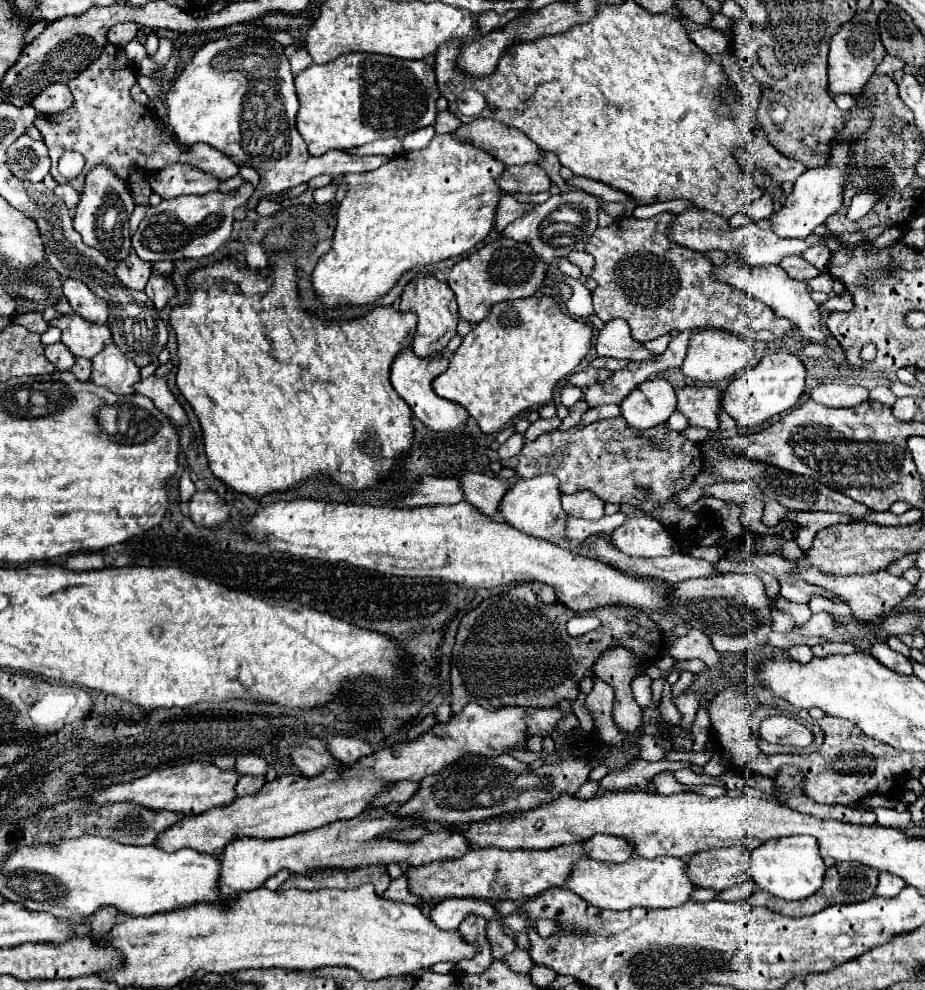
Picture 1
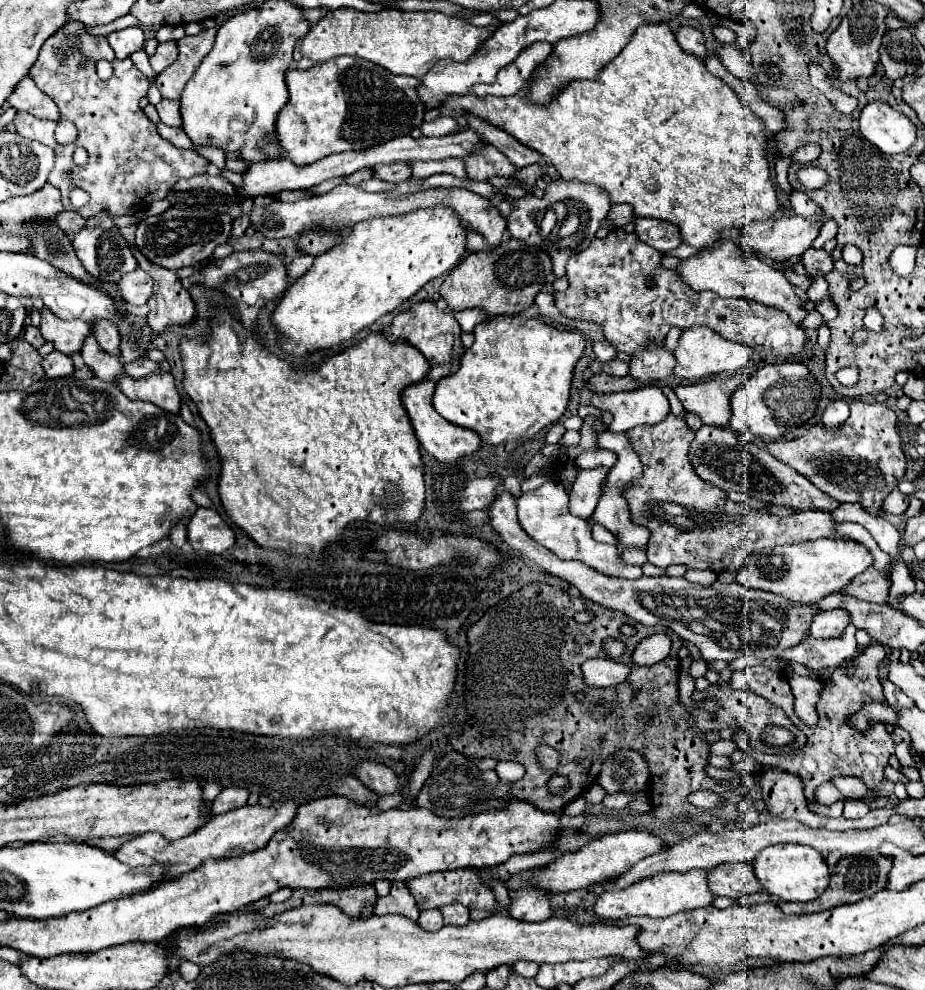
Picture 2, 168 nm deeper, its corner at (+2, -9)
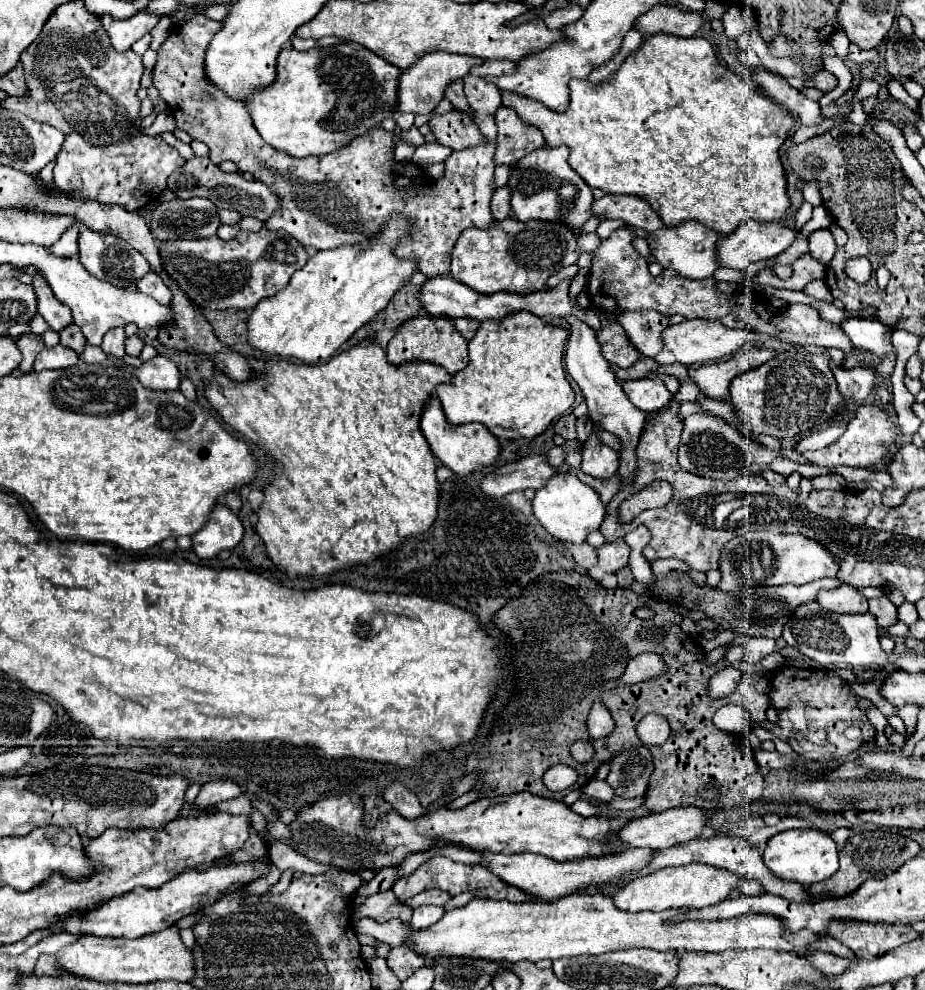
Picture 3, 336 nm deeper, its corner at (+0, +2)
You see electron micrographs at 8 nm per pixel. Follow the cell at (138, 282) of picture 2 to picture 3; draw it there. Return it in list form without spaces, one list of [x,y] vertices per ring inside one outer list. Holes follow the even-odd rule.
[[[147,273],[143,279],[137,281],[137,287],[141,293],[153,297],[161,305],[171,305],[171,301],[173,301],[171,289],[163,283],[163,279],[157,273]]]

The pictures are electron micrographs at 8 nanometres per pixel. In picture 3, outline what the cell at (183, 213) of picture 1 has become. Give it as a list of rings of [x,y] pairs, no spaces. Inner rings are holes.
[[[175,199],[155,207],[151,233],[159,241],[167,239],[201,239],[217,233],[217,207],[207,199]]]

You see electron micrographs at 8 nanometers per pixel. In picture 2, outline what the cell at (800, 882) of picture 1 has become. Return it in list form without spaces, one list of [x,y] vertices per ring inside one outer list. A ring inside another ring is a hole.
[[[781,844],[781,846],[769,846],[763,852],[759,852],[755,864],[755,874],[763,888],[777,900],[783,902],[809,902],[823,894],[823,890],[829,884],[829,868],[825,864],[825,858],[801,844]]]

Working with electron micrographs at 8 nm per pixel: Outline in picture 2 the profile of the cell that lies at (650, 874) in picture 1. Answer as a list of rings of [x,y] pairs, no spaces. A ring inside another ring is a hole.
[[[689,870],[689,872],[665,872],[661,876],[649,876],[631,884],[625,890],[603,892],[595,900],[595,914],[603,918],[625,918],[625,916],[653,916],[665,918],[677,914],[681,910],[695,910],[709,906],[713,902],[713,894],[707,886],[707,872],[705,870]]]

